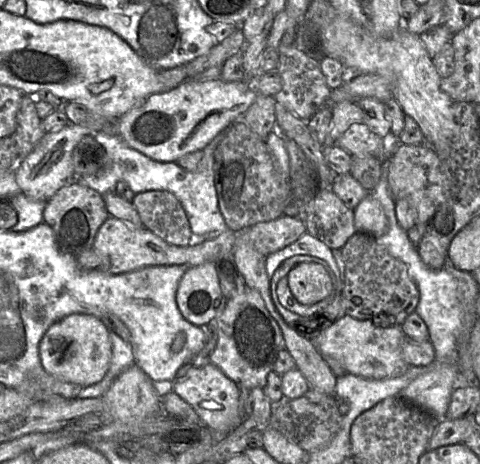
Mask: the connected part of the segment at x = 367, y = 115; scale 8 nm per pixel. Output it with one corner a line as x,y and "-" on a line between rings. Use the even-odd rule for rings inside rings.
357,98
332,106
332,143
354,123
365,124
369,129
384,138
391,132
391,122
386,118
385,105
374,98

